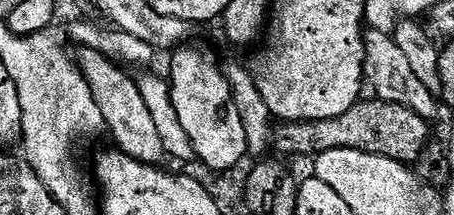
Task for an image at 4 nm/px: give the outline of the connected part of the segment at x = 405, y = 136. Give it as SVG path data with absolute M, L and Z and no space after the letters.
M360 100L352 108L348 108L348 112L340 112L340 116L332 116L328 120L279 121L272 130L273 149L278 149L282 154L299 154L302 158L308 157L307 159L333 150L359 150L403 164L417 163L418 157L431 141L431 123L395 102L366 101Z

